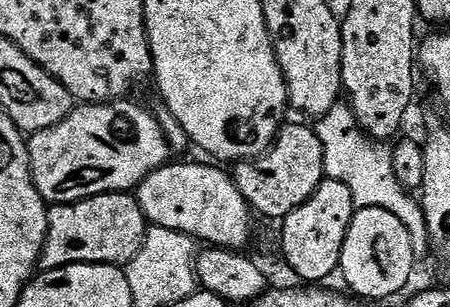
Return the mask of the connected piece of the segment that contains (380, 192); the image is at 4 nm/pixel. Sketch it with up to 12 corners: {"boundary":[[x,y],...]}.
{"boundary":[[349,103],[317,121],[326,175],[355,209],[396,214],[412,254],[431,255],[428,222],[396,179],[392,151]]}

